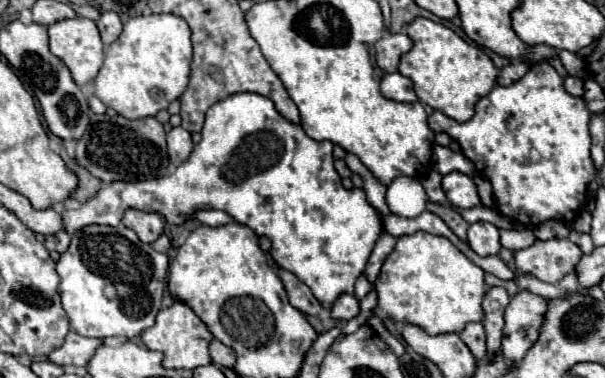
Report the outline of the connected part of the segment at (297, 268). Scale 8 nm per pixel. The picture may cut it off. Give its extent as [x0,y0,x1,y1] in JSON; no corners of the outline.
[63,92,383,310]

